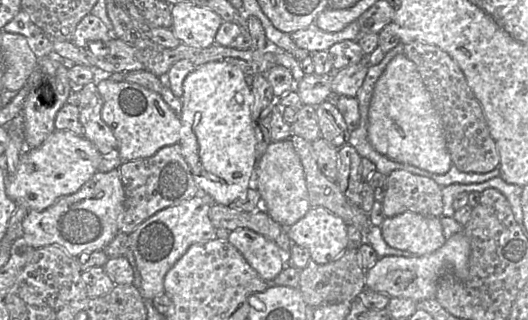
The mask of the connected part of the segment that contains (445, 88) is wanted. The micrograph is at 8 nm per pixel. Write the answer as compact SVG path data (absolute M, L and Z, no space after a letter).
M422 41L404 44L404 54L416 65L442 118L452 163L468 173L488 173L499 168L500 155L482 105L454 59L439 47Z

